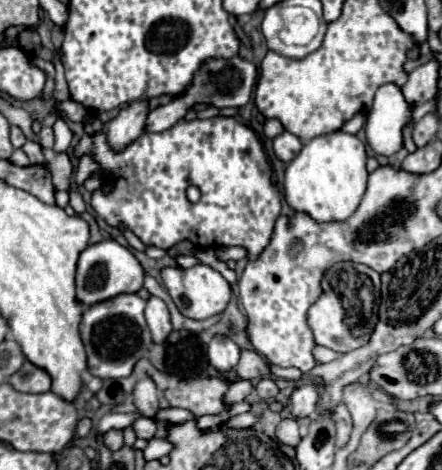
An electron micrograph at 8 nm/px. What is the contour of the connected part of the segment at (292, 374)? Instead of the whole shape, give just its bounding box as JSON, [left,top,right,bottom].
[269,364,303,381]

